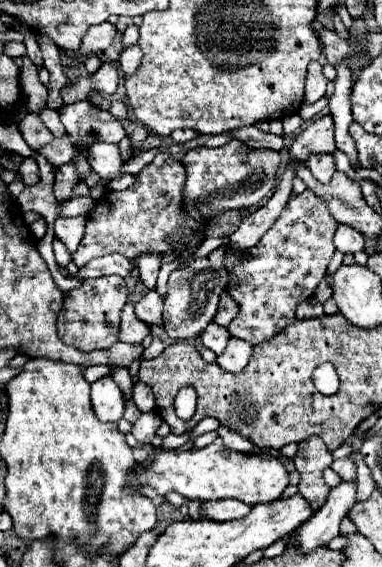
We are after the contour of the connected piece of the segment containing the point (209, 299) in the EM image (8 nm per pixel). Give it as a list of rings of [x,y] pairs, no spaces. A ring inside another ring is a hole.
[[[219,247],[207,257],[195,259],[169,275],[169,291],[163,309],[163,329],[171,339],[179,341],[199,337],[201,331],[213,321],[217,313],[219,295],[227,285],[227,269],[223,267],[223,259],[225,259],[225,247]]]

